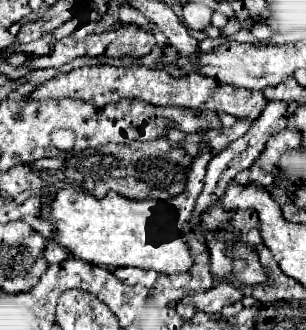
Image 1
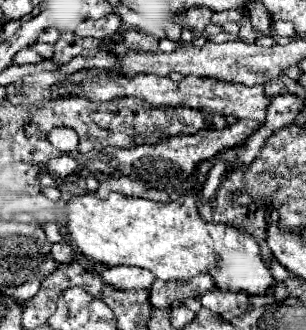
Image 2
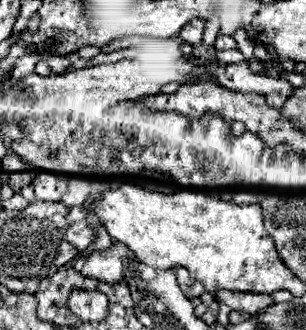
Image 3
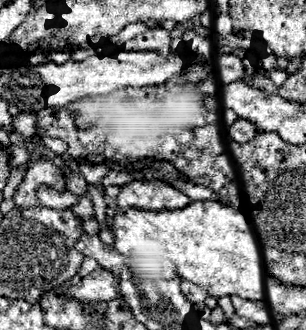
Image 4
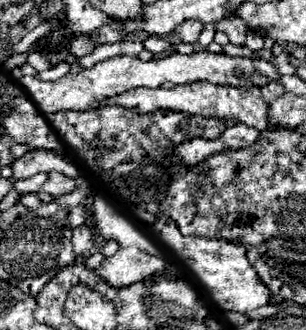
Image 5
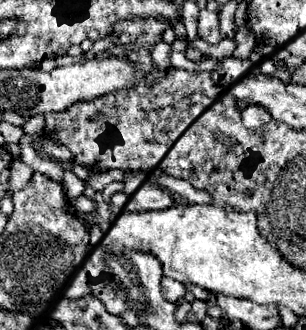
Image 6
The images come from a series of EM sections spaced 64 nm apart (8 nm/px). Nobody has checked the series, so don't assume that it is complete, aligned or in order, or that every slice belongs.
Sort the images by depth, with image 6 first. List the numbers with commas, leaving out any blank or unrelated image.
6, 4, 3, 5, 2, 1

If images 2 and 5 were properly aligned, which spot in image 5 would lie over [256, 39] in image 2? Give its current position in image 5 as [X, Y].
[248, 47]

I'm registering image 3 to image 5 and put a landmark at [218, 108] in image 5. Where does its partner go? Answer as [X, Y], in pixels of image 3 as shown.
[219, 115]

